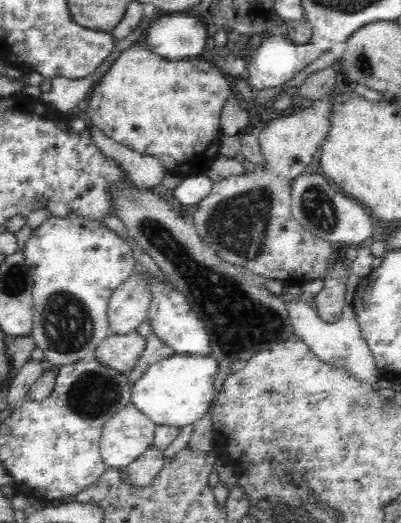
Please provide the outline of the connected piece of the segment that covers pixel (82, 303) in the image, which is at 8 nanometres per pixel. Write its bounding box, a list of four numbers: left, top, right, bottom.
[23,216,136,367]

